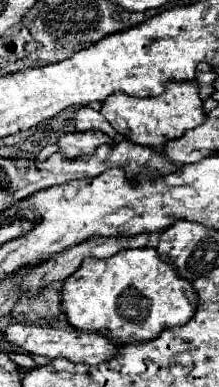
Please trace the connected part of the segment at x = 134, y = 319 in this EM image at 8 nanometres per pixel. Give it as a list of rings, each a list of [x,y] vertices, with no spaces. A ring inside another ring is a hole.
[[[153,247],[125,249],[109,259],[85,259],[79,271],[75,271],[69,279],[65,279],[61,299],[63,299],[63,313],[67,315],[69,323],[75,329],[105,333],[107,337],[117,339],[117,343],[121,345],[135,341],[149,341],[169,327],[185,325],[195,315],[197,309],[197,291],[193,289],[193,283],[181,279],[177,267],[173,267],[173,263],[165,263]]]

